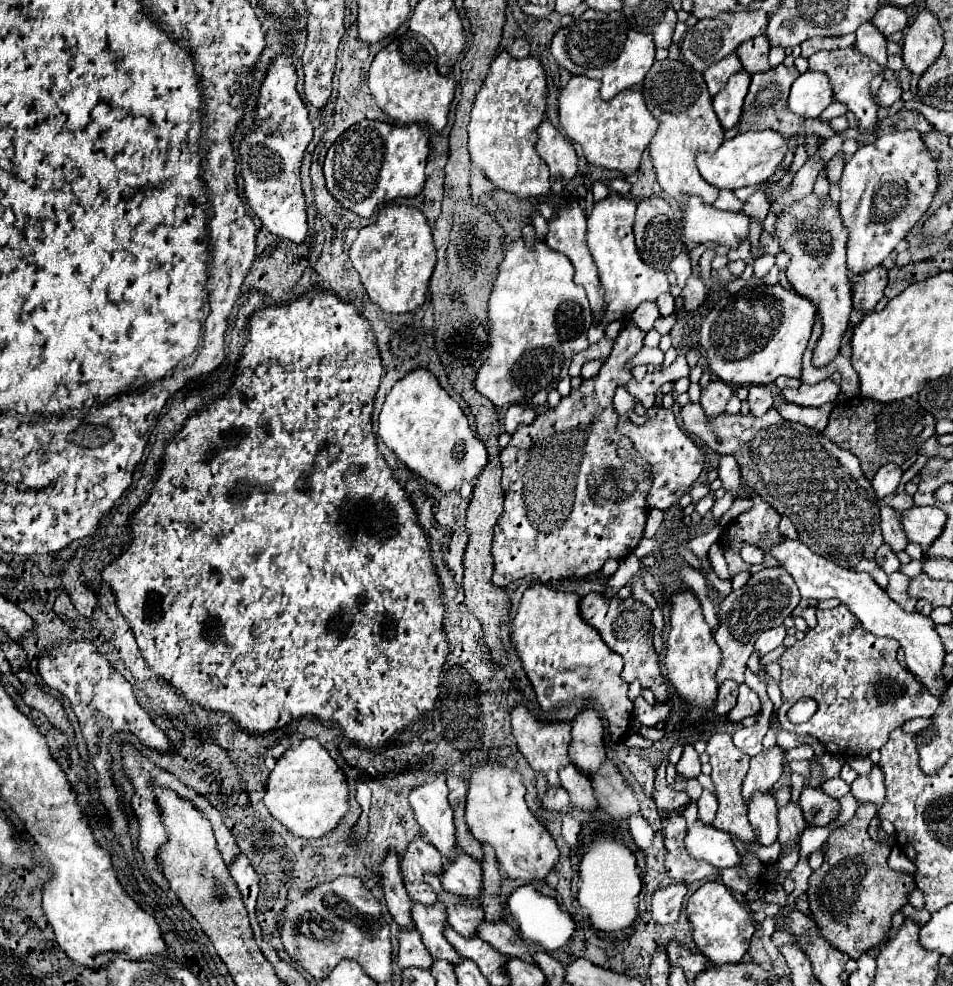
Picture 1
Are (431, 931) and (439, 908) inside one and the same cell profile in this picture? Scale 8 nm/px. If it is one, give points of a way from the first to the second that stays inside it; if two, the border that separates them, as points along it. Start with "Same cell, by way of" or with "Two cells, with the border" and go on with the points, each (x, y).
Same cell, by way of (424, 925)

